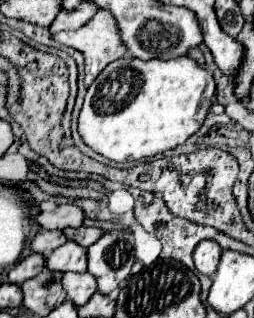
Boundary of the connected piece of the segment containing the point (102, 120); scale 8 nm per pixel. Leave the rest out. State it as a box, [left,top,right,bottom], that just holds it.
[78,56,216,162]

